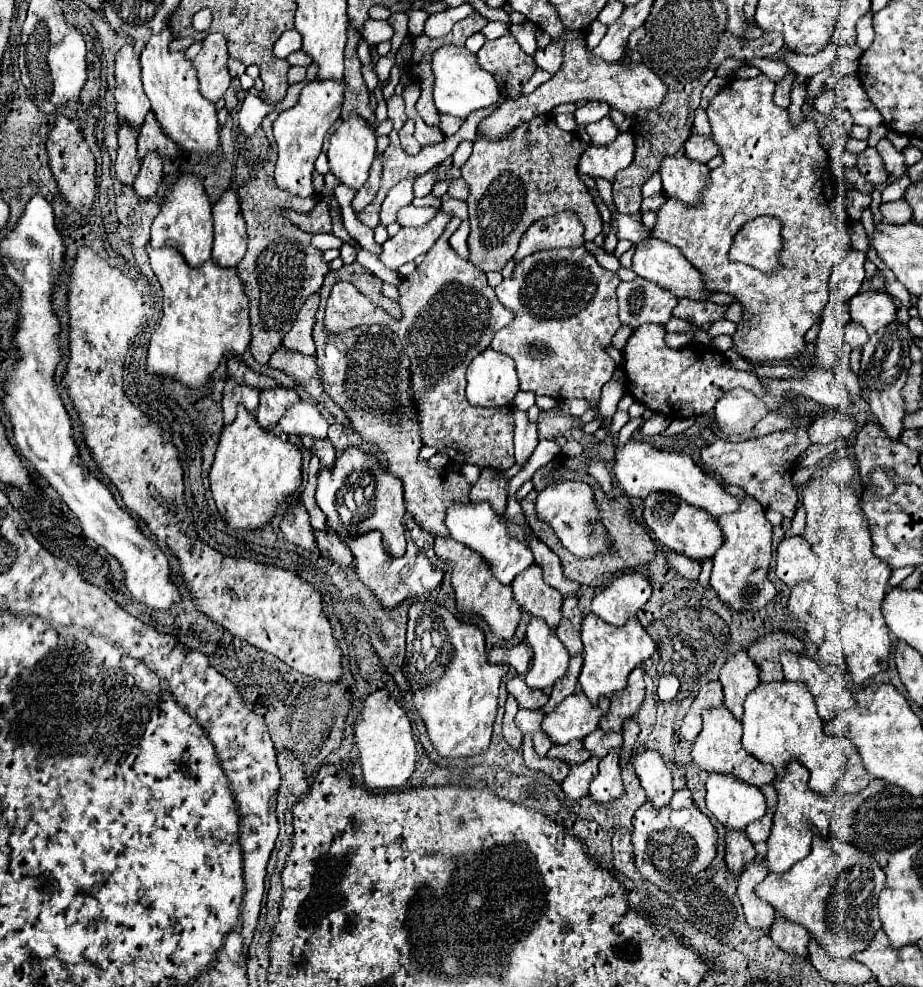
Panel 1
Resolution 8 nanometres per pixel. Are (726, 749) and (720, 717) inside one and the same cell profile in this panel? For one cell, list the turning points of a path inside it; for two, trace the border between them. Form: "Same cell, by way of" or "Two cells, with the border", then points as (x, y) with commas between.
Same cell, by way of (721, 735)

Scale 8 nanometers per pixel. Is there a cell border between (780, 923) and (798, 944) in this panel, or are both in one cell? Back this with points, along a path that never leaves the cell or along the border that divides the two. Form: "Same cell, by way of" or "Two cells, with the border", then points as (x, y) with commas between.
Same cell, by way of (794, 941)

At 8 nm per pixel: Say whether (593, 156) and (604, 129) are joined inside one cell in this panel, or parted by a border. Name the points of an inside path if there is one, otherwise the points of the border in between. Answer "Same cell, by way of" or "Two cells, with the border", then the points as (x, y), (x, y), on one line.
Two cells, with the border (591, 144), (597, 146), (611, 145), (616, 140), (616, 137), (618, 137), (619, 132)

